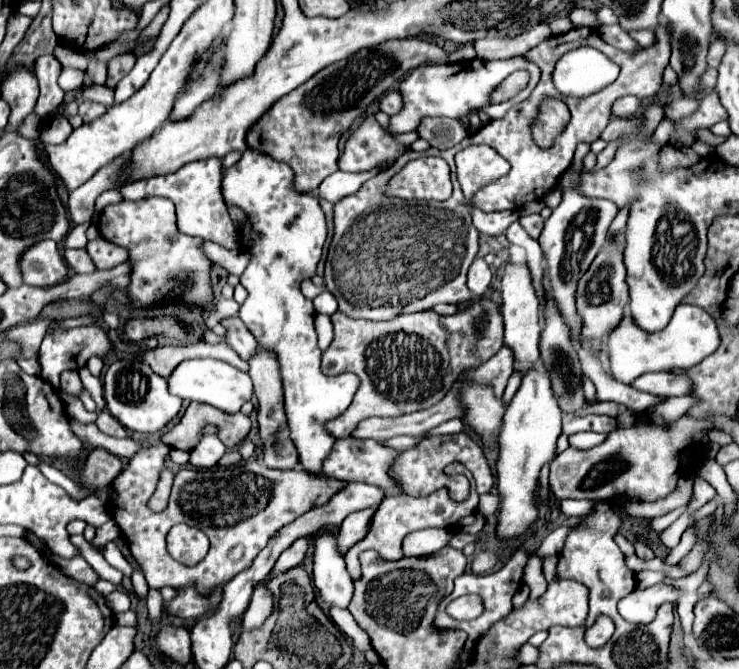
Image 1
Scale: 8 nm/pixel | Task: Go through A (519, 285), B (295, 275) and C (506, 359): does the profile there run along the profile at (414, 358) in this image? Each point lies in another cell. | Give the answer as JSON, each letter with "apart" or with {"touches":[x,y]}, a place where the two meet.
{"A":{"touches":[503,325]},"B":{"touches":[340,374]},"C":{"touches":[487,359]}}

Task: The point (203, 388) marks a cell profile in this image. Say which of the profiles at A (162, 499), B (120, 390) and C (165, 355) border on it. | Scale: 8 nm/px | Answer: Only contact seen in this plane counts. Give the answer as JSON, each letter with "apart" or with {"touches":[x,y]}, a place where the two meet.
{"A":"apart","B":{"touches":[170,392]},"C":{"touches":[197,357]}}

